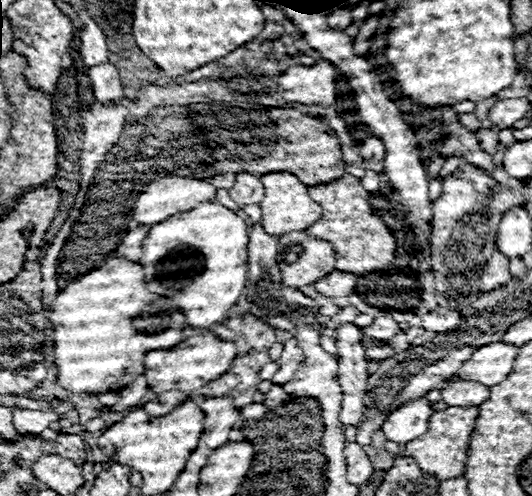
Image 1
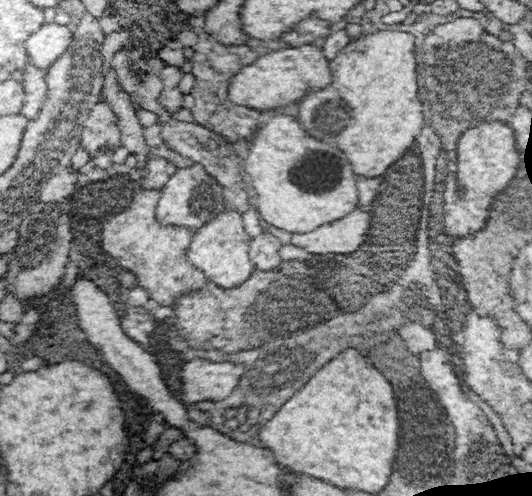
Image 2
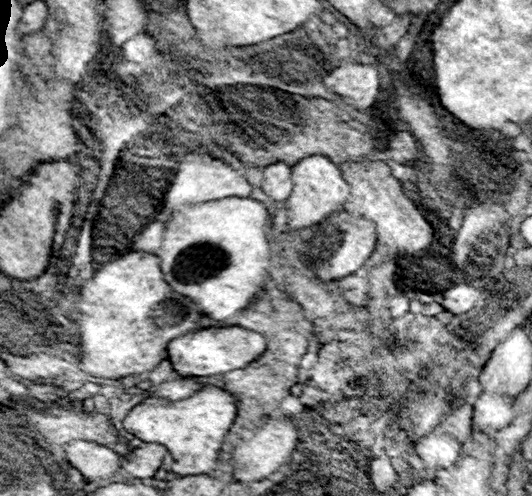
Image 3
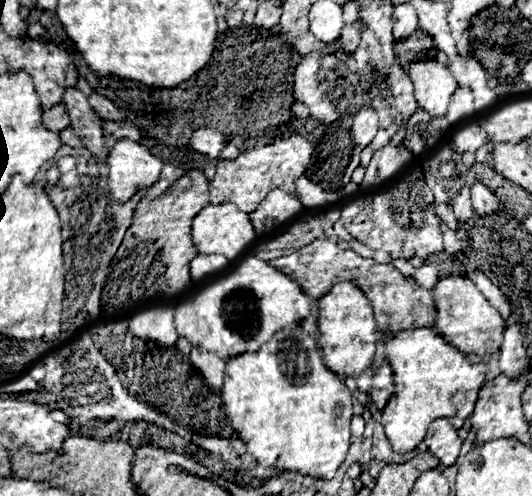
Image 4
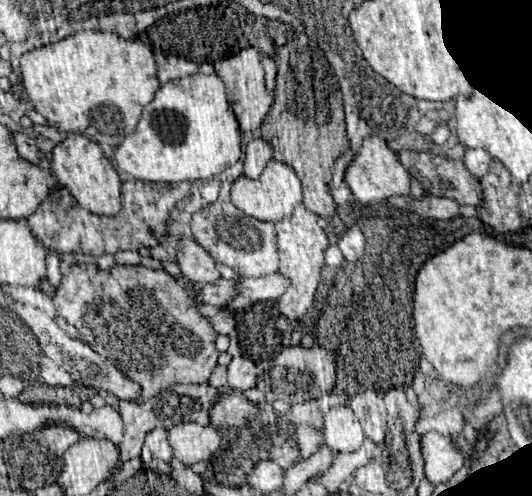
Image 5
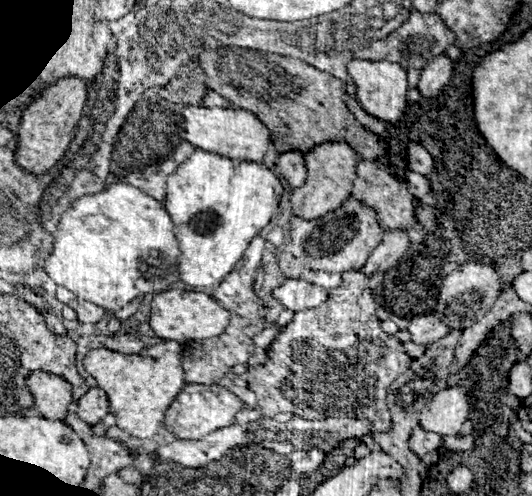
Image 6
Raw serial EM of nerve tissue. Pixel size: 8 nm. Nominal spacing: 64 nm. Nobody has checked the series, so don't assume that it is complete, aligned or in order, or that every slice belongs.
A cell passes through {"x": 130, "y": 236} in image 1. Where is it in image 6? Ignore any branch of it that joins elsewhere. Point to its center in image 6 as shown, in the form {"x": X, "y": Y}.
{"x": 153, "y": 180}

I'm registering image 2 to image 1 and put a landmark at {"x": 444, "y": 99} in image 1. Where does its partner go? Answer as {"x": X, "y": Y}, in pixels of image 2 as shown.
{"x": 58, "y": 374}

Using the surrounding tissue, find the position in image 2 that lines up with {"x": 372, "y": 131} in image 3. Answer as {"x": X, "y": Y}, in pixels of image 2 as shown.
{"x": 182, "y": 335}

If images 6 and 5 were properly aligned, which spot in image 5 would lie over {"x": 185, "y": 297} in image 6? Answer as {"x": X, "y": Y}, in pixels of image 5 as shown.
{"x": 101, "y": 160}

